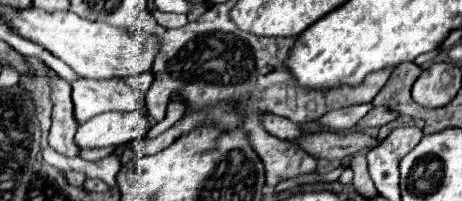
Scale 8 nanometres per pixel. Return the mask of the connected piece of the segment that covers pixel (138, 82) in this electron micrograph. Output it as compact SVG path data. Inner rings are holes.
M144 72L144 74L138 74L138 76L130 76L130 78L124 78L128 82L128 86L132 86L132 90L136 92L146 92L154 80L154 74L152 72Z

